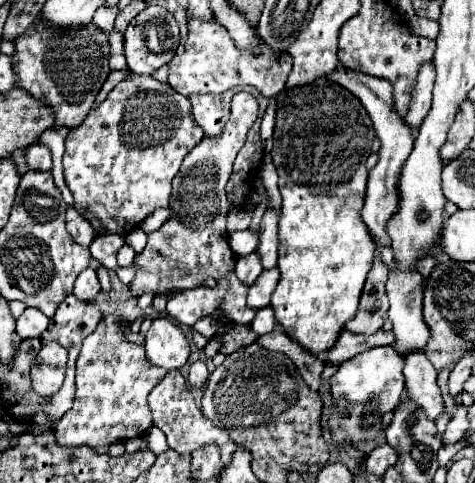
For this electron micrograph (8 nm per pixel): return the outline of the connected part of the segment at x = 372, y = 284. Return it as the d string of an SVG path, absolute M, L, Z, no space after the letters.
M375 253L373 269L367 275L365 289L361 295L359 313L355 315L355 319L351 319L345 325L347 331L369 335L369 333L377 333L383 327L383 321L387 319L387 293L385 293L387 275L389 271L381 261L381 255Z

